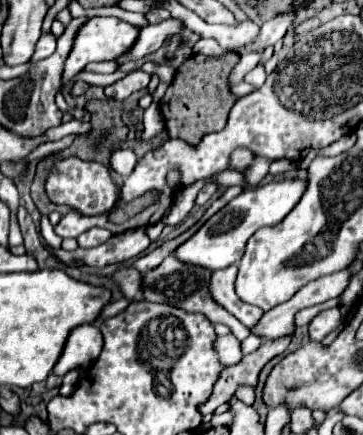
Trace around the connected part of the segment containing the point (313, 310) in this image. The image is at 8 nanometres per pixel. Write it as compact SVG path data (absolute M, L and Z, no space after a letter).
M337 298L337 300L327 300L324 303L304 308L295 315L295 324L296 326L307 325L319 312L329 308L335 308L335 306L341 306L341 300L339 300L339 298Z

